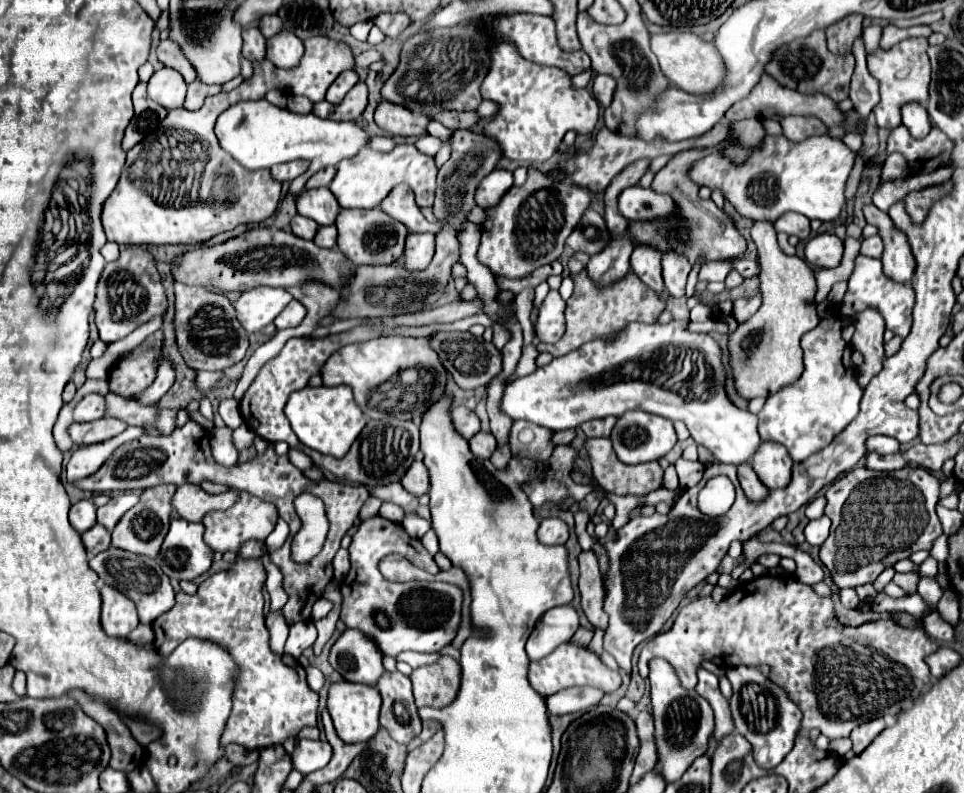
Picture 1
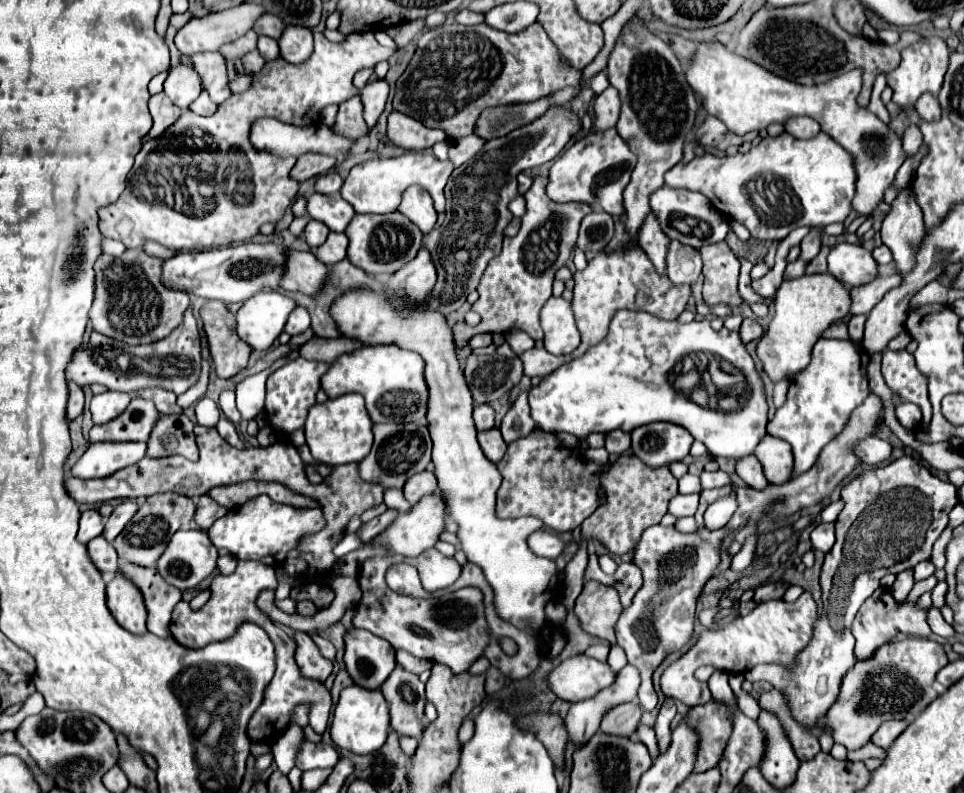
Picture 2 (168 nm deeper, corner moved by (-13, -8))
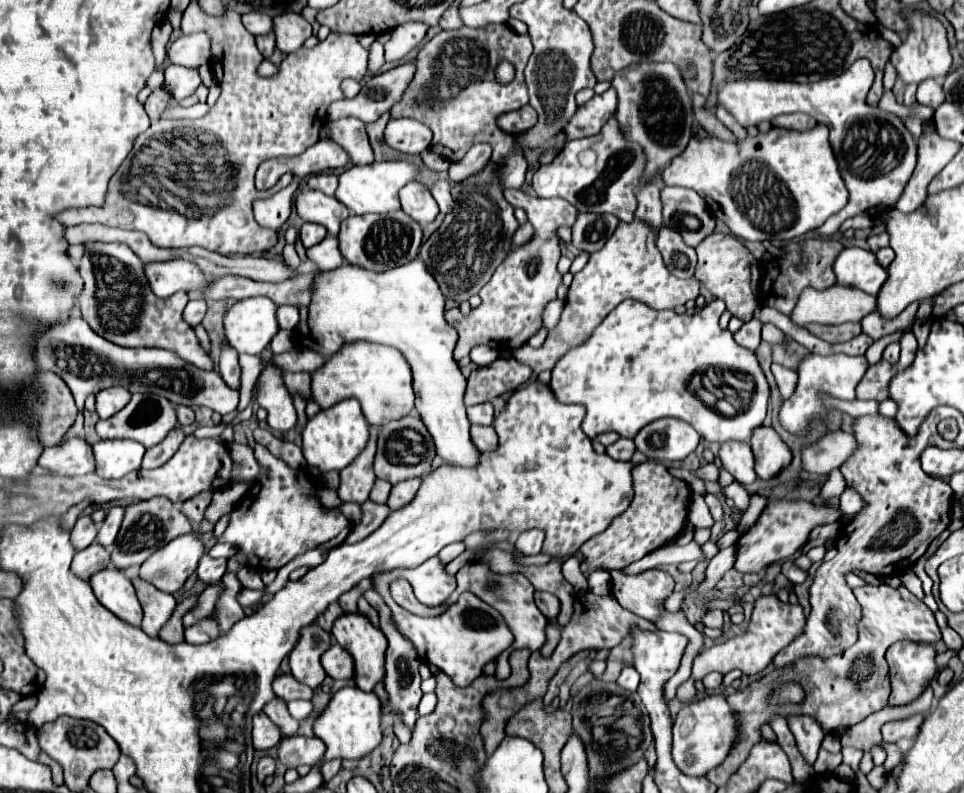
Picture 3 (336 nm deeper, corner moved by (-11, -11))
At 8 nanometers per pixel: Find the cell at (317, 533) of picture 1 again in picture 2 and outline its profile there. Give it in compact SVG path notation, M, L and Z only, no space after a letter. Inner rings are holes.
M258 495L220 517L208 529L208 535L218 549L228 549L236 559L256 559L268 563L270 567L280 567L286 559L286 553L294 549L302 537L317 533L325 524L323 512L319 508L296 508L276 503L268 495Z

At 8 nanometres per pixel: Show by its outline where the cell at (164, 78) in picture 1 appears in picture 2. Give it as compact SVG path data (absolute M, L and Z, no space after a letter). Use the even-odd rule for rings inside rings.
M186 65L172 67L168 79L164 81L164 93L180 109L188 109L188 105L200 95L200 91L202 91L200 75Z

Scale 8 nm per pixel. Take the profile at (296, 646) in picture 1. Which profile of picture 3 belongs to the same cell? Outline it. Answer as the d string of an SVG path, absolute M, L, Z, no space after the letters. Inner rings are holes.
M332 644L322 654L322 666L324 666L326 674L334 680L348 680L348 678L352 678L352 672L354 672L354 662L352 662L350 654L338 644Z

